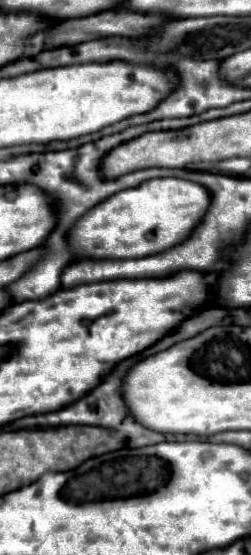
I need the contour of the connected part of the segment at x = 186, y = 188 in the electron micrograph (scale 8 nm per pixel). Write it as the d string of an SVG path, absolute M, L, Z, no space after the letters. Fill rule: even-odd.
M151 179L135 189L121 191L77 221L71 245L85 259L131 259L163 253L183 243L203 221L211 205L207 187L185 179Z

